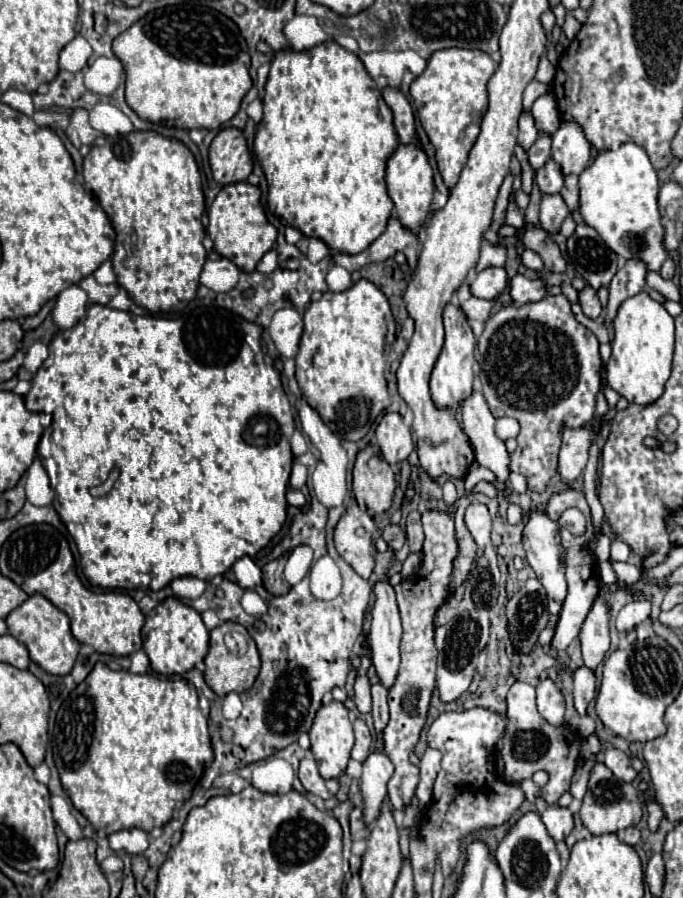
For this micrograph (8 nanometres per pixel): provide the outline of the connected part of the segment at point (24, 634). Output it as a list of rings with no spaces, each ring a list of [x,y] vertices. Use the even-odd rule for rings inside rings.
[[[38,593],[28,597],[28,601],[24,601],[20,607],[16,607],[6,617],[6,623],[8,623],[10,635],[14,635],[18,641],[22,641],[28,647],[30,659],[36,665],[40,665],[46,673],[68,675],[72,671],[80,643],[70,633],[68,615],[64,611],[60,611],[58,607],[54,607],[46,597],[42,597]]]

